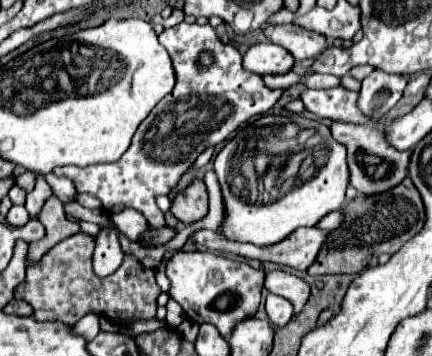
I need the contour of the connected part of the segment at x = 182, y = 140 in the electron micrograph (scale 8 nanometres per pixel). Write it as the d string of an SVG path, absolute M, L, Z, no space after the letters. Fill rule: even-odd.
M180 22L172 28L164 28L158 40L170 54L176 86L142 120L122 158L112 164L88 168L62 166L52 170L56 176L72 180L78 194L86 192L96 196L104 212L114 214L124 208L136 208L156 230L166 226L164 212L156 206L156 198L170 194L178 186L180 176L208 146L222 144L242 122L268 112L282 94L282 90L266 88L262 76L248 72L242 66L240 52L230 44L222 44L210 24ZM202 50L214 54L214 64L206 70L196 66L196 58Z

